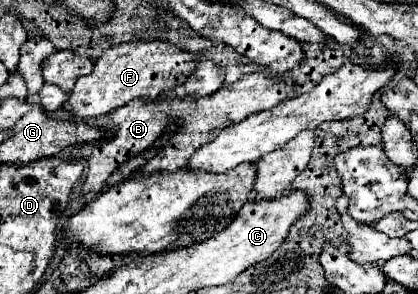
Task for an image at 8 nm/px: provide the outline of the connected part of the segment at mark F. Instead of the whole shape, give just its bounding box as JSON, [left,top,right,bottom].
[62,40,198,120]

